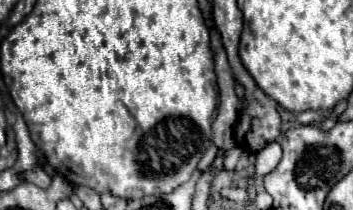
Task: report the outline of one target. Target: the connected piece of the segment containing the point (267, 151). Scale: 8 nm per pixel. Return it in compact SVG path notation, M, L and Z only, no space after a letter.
M277 142L267 144L259 154L257 154L257 162L255 162L255 170L259 176L269 174L281 160L281 146Z

